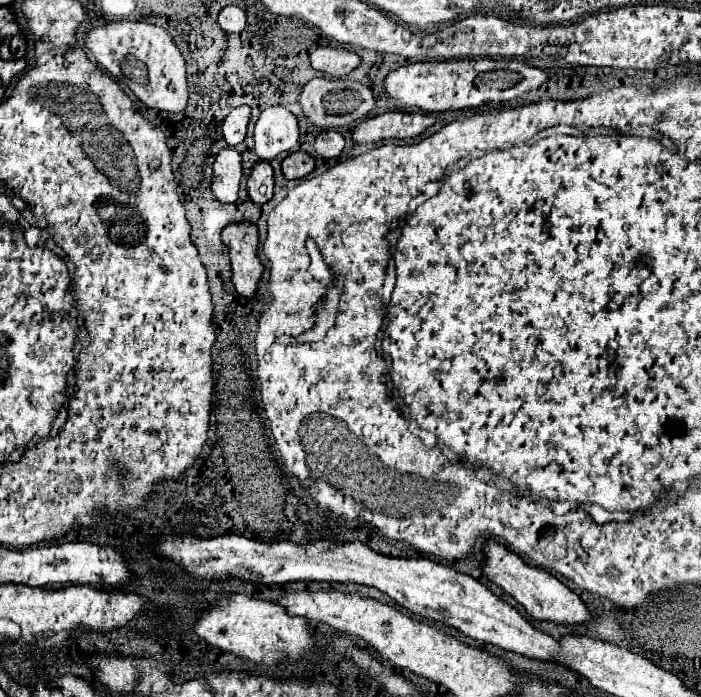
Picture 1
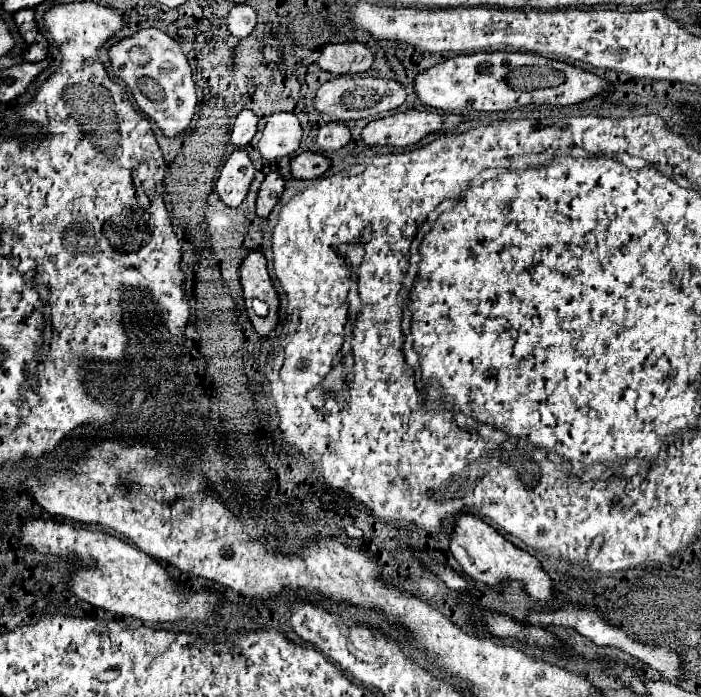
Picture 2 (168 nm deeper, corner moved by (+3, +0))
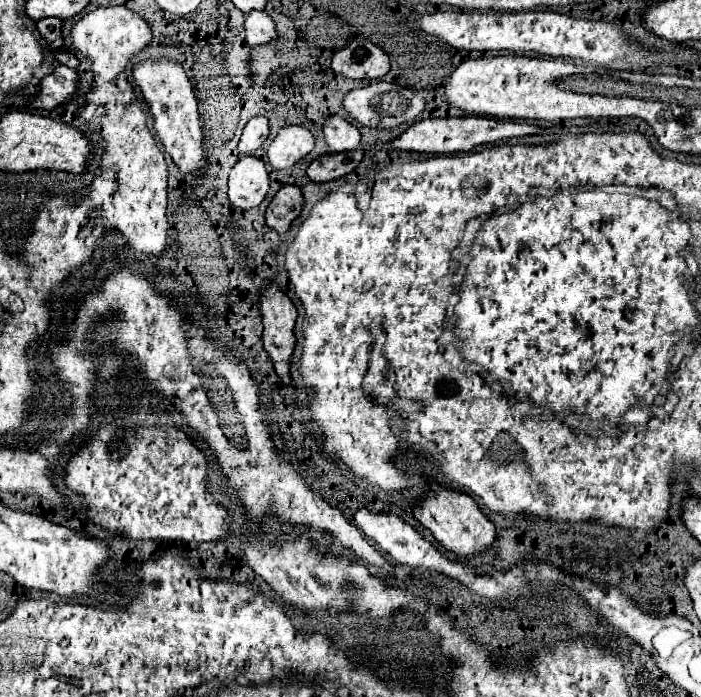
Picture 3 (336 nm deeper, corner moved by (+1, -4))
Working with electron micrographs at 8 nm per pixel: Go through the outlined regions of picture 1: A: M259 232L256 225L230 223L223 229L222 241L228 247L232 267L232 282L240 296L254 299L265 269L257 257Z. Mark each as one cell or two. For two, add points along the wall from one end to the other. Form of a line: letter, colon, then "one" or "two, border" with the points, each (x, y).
A: one

